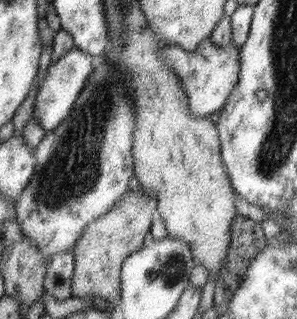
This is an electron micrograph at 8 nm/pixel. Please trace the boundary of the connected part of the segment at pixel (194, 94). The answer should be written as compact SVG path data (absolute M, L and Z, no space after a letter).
M207 38L196 51L169 45L158 51L160 57L164 57L164 63L180 75L183 87L190 97L191 111L196 117L208 117L214 112L221 112L240 82L240 46L234 42L226 47L218 46L211 38Z

